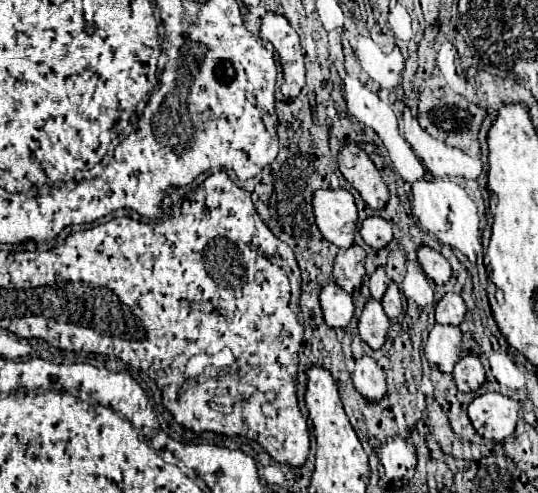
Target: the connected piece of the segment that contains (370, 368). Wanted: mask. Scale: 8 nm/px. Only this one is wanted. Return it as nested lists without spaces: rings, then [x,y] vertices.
[[[363,355],[355,361],[355,369],[351,373],[355,389],[369,401],[379,401],[385,391],[385,371],[377,365],[377,361],[369,355]]]

